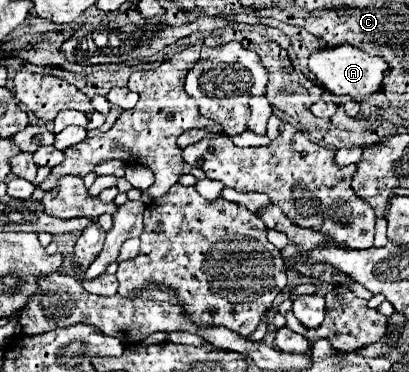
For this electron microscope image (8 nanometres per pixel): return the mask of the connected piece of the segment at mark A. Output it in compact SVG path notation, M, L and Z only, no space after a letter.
M340 45L340 47L326 47L318 49L308 59L310 71L316 75L316 79L334 95L350 95L356 103L362 103L368 99L368 95L382 89L382 79L388 69L386 61L382 57L372 57L352 45Z

